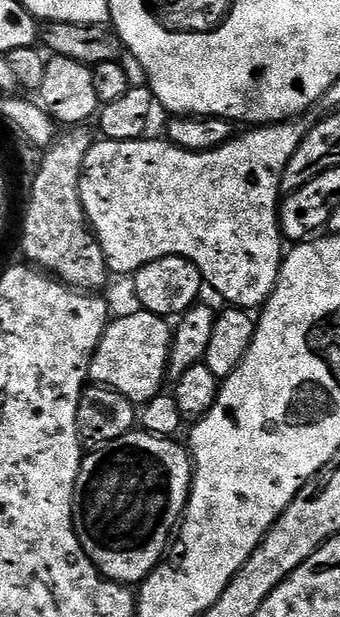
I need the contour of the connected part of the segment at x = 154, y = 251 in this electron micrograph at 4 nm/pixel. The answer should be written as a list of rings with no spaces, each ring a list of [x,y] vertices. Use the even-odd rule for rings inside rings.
[[[297,118],[285,120],[283,124],[252,126],[244,130],[248,132],[242,133],[241,136],[240,133],[235,135],[222,146],[209,152],[182,150],[178,146],[168,143],[164,138],[160,138],[160,140],[145,138],[130,142],[97,139],[84,159],[84,169],[80,175],[80,197],[84,213],[88,215],[88,223],[91,224],[92,230],[96,234],[96,240],[104,251],[109,273],[116,275],[117,272],[120,276],[131,277],[142,266],[146,266],[150,262],[158,262],[158,258],[181,256],[194,262],[194,266],[198,266],[198,270],[204,275],[205,285],[209,289],[213,288],[225,300],[223,302],[225,305],[245,310],[263,309],[264,303],[268,301],[278,282],[280,265],[283,264],[286,255],[286,241],[280,234],[280,201],[282,199],[280,187],[286,166],[290,166],[290,158],[294,158],[294,150],[298,150],[298,146],[304,141],[304,135],[308,133],[309,125],[303,124],[304,122],[303,119]]]

